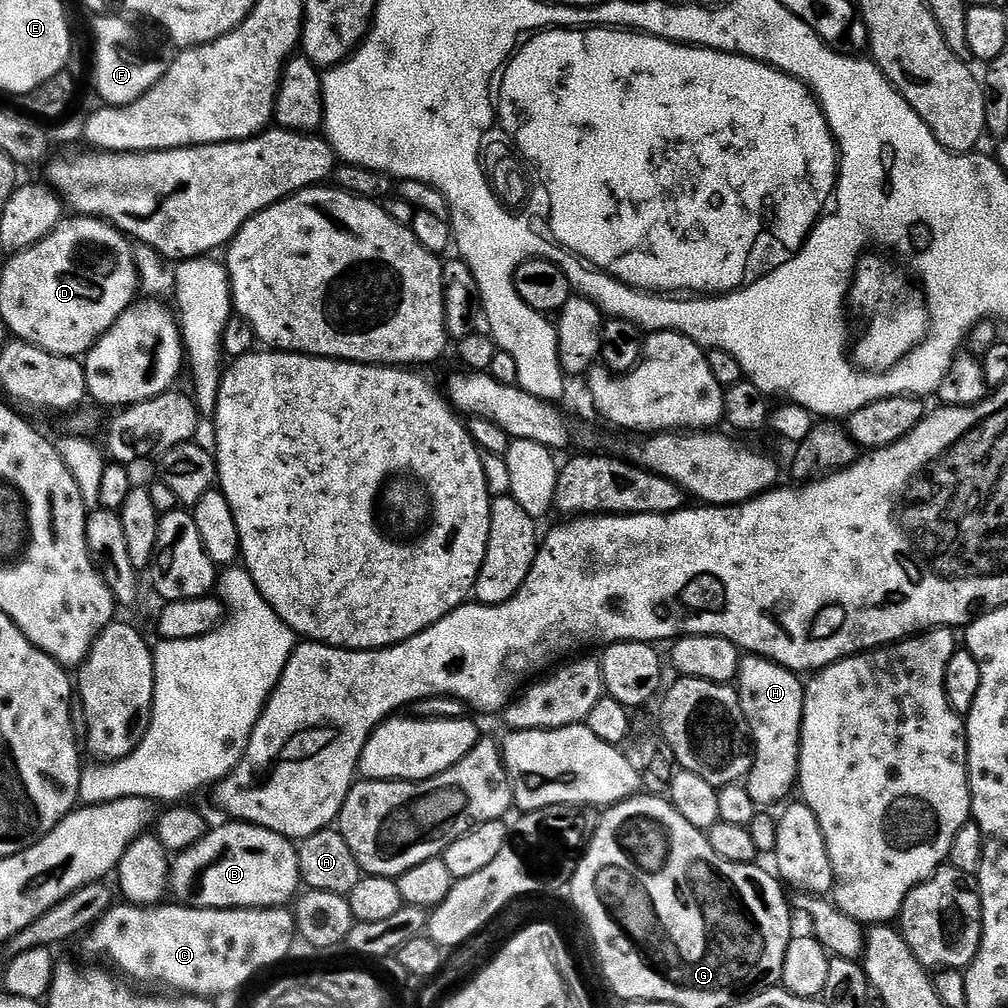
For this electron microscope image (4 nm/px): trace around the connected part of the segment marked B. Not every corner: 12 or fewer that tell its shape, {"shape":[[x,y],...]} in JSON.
{"shape":[[213,827],[170,864],[190,908],[278,908],[302,884],[297,845]]}

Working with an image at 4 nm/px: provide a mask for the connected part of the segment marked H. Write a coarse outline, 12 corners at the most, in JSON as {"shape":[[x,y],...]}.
{"shape":[[740,658],[734,687],[754,749],[750,798],[797,787],[805,681]]}

